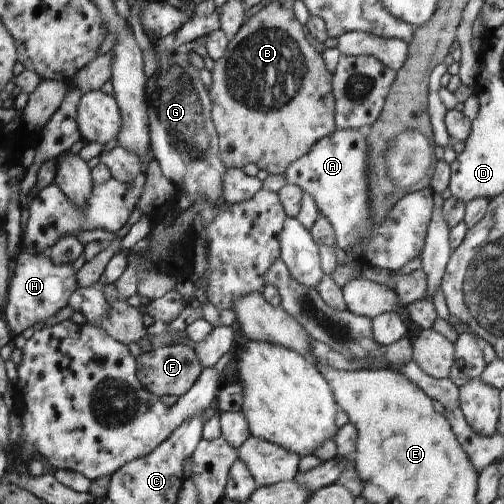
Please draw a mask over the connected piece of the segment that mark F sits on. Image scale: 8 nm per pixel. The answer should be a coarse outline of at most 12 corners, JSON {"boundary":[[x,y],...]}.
{"boundary":[[184,344],[137,357],[140,379],[158,396],[182,397],[202,376]]}

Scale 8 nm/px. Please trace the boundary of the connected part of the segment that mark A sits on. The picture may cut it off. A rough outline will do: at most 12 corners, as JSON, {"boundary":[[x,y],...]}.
{"boundary":[[337,128],[285,170],[366,267],[421,256],[434,192],[376,227],[365,129]]}

